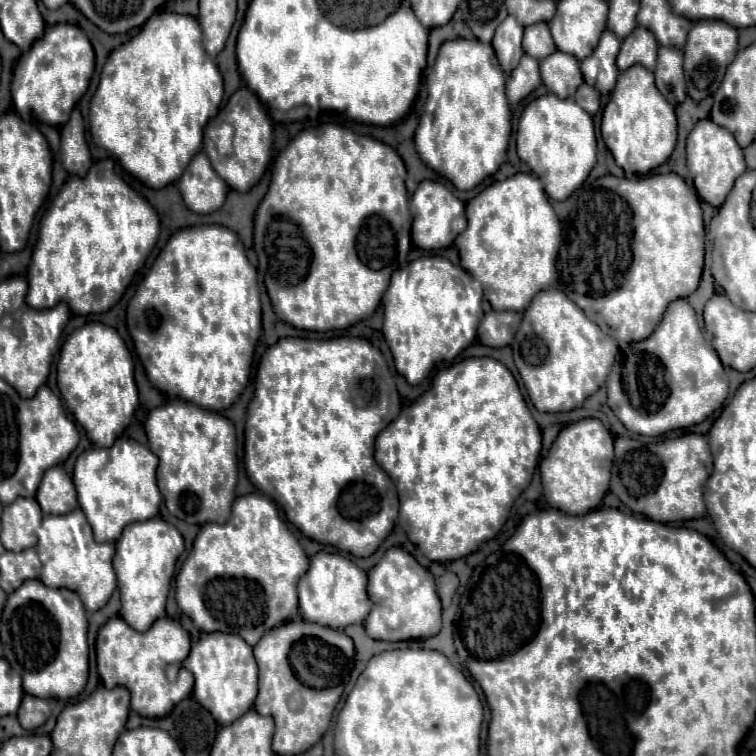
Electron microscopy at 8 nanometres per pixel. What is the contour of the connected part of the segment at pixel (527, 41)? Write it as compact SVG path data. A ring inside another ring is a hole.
M539 22L539 24L533 24L533 26L525 28L523 50L529 56L537 58L537 60L543 60L543 58L547 58L549 54L553 54L557 50L545 22Z

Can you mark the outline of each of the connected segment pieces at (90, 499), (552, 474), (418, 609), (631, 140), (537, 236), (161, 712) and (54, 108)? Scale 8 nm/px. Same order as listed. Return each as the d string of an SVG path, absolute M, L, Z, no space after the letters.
M117 438L111 448L89 448L79 454L73 472L77 500L97 542L117 542L129 522L143 522L159 514L161 494L155 482L157 456L131 438Z
M587 418L565 426L555 438L539 472L545 500L565 514L585 514L601 504L609 490L613 468L613 436L597 418Z
M389 548L377 566L369 570L367 594L373 602L365 618L365 630L375 640L413 640L429 638L441 630L441 600L435 590L435 578L407 550Z
M631 66L629 70L619 74L617 86L611 92L613 96L603 110L601 136L615 162L625 170L627 176L647 174L667 162L677 142L675 110L659 94L653 80L655 78L651 70L645 70L643 66Z
M521 172L491 184L466 203L465 215L467 230L455 238L455 246L463 268L483 284L493 310L523 312L537 292L558 280L555 260L563 241L561 222L537 176Z
M113 616L101 626L95 648L103 686L125 686L131 692L131 710L141 716L161 718L192 694L193 674L181 666L189 654L191 638L173 618L159 618L147 632L137 632L121 616Z
M49 26L29 52L25 52L13 72L11 96L19 116L33 116L43 124L61 126L69 120L75 102L85 94L95 68L95 52L79 26Z

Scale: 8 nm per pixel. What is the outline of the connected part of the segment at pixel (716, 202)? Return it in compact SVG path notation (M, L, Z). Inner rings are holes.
M699 120L687 136L687 170L693 176L701 200L719 208L733 188L733 182L747 170L743 150L729 130L717 126L713 120Z

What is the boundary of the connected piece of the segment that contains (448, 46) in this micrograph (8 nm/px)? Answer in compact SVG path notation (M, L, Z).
M465 38L447 40L441 44L433 72L427 76L427 90L433 94L439 92L439 100L435 108L425 110L427 118L421 118L419 128L415 132L415 146L421 160L445 176L457 190L473 190L487 176L495 174L499 166L505 162L507 144L511 136L511 114L505 96L505 74L497 62L491 44L483 44Z

